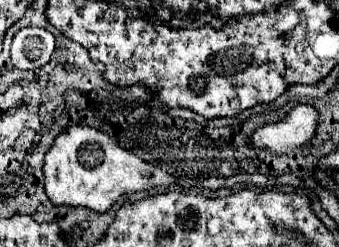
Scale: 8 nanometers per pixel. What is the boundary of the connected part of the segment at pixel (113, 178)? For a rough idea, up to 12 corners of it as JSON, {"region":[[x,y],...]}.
{"region":[[69,124],[45,154],[53,204],[107,212],[123,194],[178,180]]}

